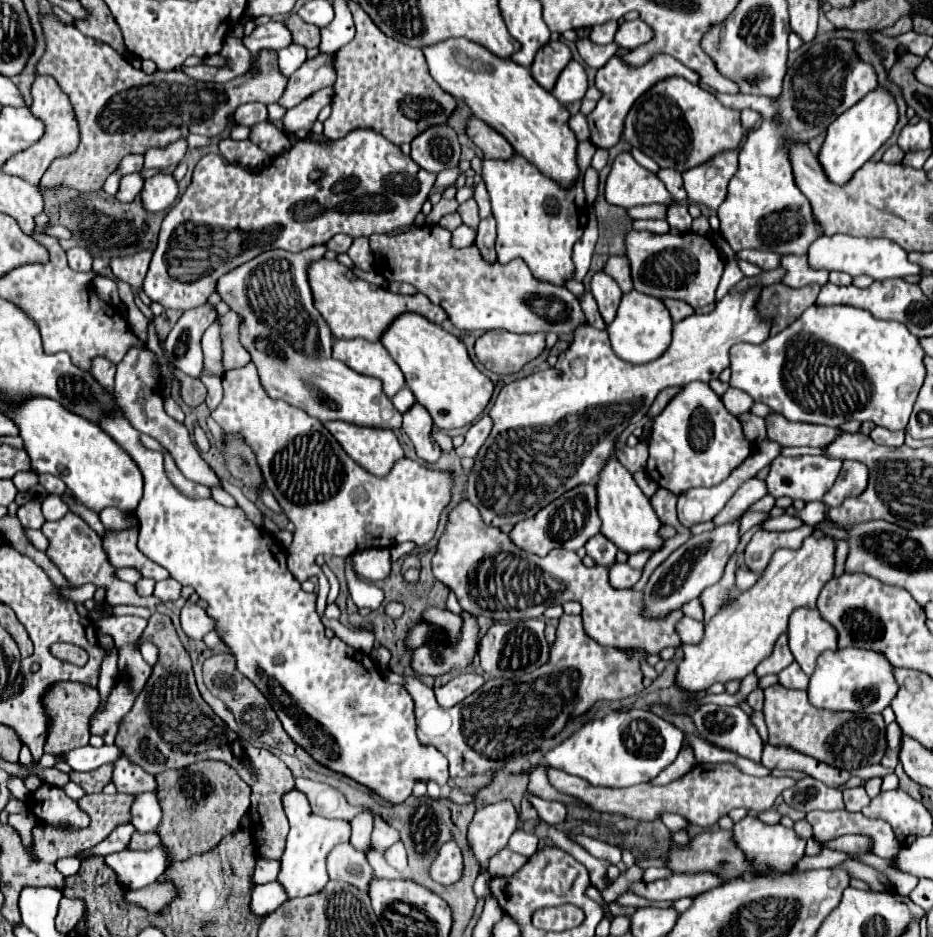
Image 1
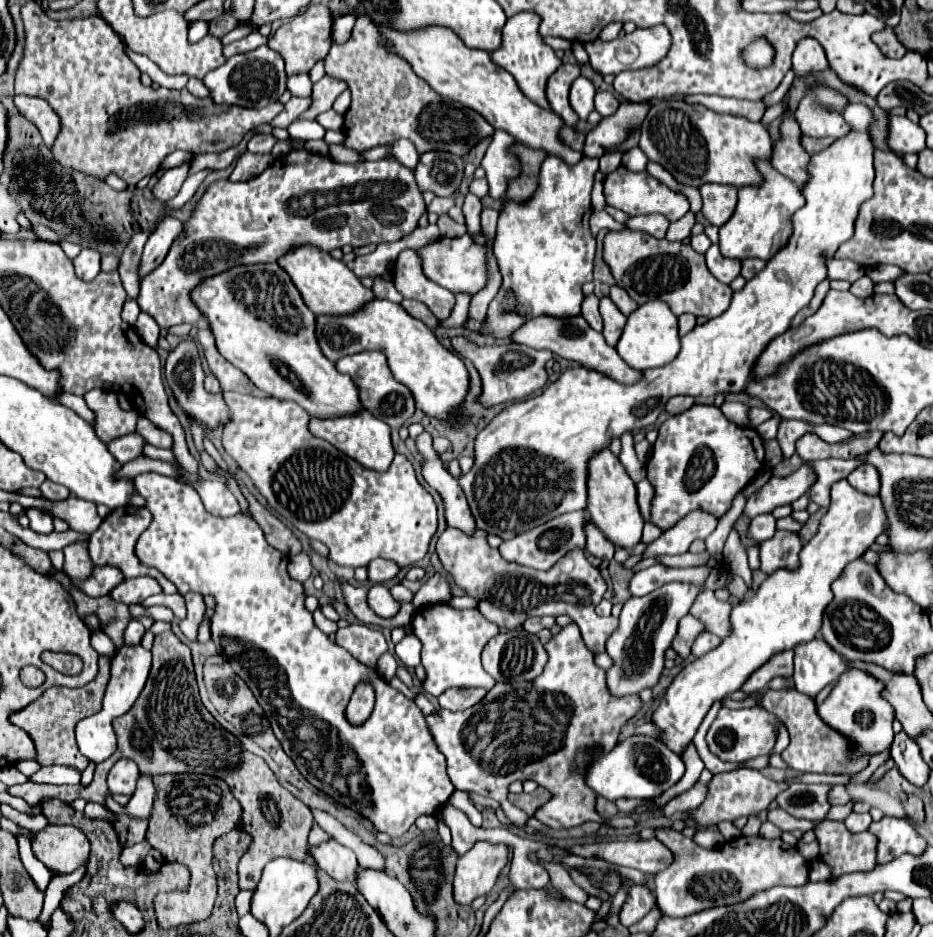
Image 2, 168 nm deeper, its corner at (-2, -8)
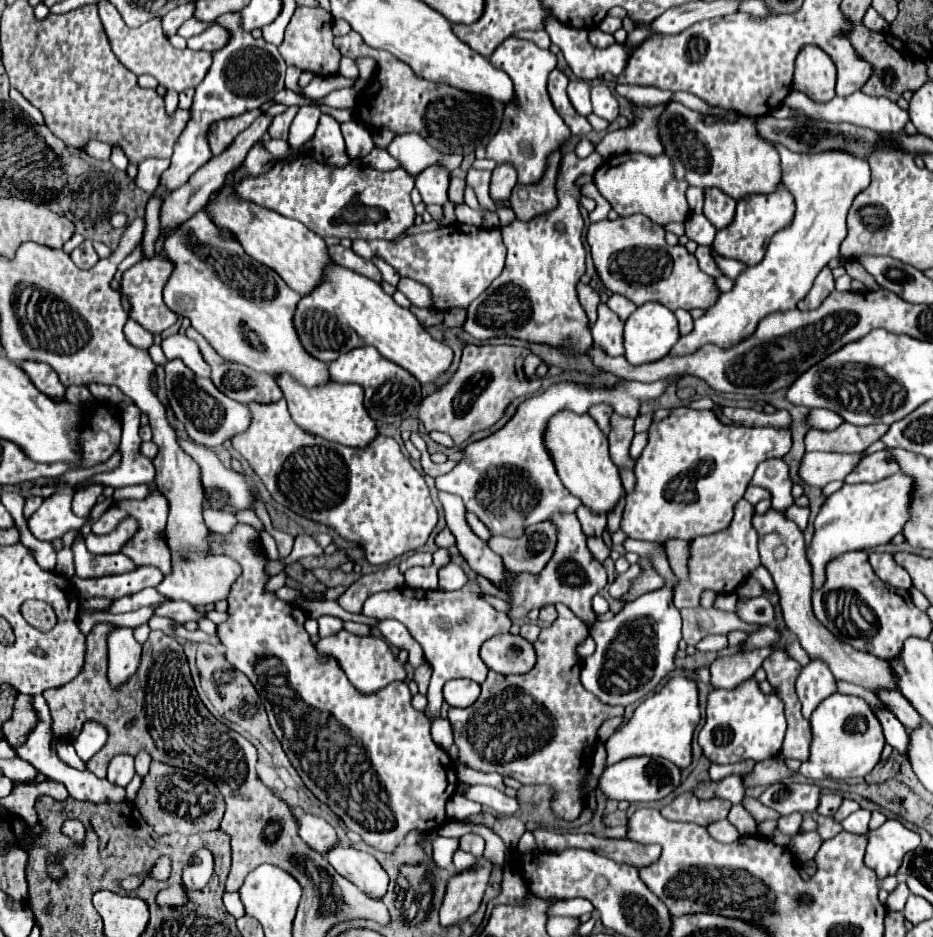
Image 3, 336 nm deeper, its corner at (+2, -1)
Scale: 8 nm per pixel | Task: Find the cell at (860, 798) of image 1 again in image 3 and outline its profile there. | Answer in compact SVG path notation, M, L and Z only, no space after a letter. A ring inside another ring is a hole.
M858 809L856 813L852 813L850 817L846 817L842 821L842 827L850 833L858 833L858 835L866 835L868 833L868 821L870 821L870 811L866 809Z

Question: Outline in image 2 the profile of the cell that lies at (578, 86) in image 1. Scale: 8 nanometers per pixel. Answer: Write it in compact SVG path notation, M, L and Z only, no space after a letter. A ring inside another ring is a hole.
M580 76L574 80L570 88L570 104L574 112L580 116L580 120L586 120L588 114L594 110L594 94L596 94L596 88L588 78Z

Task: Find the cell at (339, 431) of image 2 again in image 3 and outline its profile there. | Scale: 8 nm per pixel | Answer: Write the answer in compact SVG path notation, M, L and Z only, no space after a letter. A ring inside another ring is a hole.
M288 375L278 377L278 385L280 385L280 389L288 401L288 409L290 409L292 419L304 431L320 435L324 439L330 439L334 443L354 447L354 449L368 447L370 441L378 435L374 419L364 409L364 403L362 403L364 391L358 385L340 385L340 383L330 381L324 387L304 389L302 385L296 385L292 381L292 377L288 377Z

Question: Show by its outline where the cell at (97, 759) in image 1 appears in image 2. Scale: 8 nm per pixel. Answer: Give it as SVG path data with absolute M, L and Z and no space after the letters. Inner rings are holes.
M46 766L28 780L36 784L80 784L80 772L68 766Z

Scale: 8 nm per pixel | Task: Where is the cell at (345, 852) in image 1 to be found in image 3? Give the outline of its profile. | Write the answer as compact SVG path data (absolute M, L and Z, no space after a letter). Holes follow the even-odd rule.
M296 815L298 825L300 825L300 837L308 843L308 847L312 847L314 851L326 855L328 849L334 849L338 843L336 831L330 823L326 823L320 817L314 815Z

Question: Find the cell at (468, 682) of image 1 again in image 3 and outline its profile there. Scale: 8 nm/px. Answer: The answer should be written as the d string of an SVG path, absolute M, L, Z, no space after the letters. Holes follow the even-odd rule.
M468 679L448 681L444 685L444 699L450 707L470 707L480 695L480 685Z

